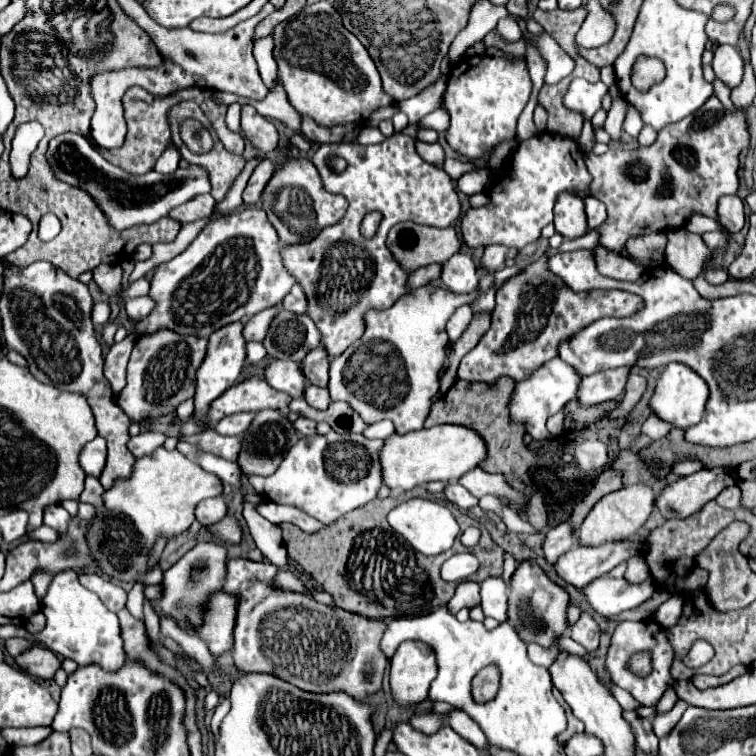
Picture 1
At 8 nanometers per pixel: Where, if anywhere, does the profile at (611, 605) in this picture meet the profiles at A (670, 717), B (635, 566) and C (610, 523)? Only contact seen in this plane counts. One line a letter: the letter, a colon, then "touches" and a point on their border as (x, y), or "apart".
A: apart
B: touches (635, 583)
C: apart

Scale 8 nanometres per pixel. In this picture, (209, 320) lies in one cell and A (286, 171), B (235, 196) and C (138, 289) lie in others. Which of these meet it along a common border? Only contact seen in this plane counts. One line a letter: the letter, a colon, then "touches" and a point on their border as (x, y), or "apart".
A: touches (271, 223)
B: touches (233, 210)
C: touches (149, 286)

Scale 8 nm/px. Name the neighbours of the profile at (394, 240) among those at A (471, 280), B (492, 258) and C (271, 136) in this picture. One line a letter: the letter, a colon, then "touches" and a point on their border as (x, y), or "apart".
A: touches (451, 256)
B: apart
C: apart

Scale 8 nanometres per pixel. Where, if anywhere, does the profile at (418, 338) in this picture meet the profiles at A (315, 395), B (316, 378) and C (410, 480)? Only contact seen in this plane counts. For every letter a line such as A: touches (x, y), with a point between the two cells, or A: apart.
A: touches (329, 393)
B: touches (328, 374)
C: touches (408, 431)

